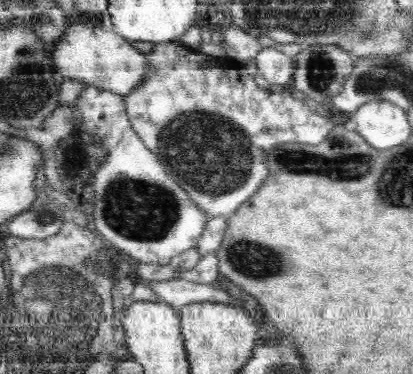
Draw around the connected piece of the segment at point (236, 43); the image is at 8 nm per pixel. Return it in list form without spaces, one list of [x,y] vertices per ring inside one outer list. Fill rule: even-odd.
[[[220,27],[224,43],[224,55],[227,59],[237,60],[238,63],[245,63],[249,59],[255,58],[261,50],[260,43],[248,32],[233,27]]]

